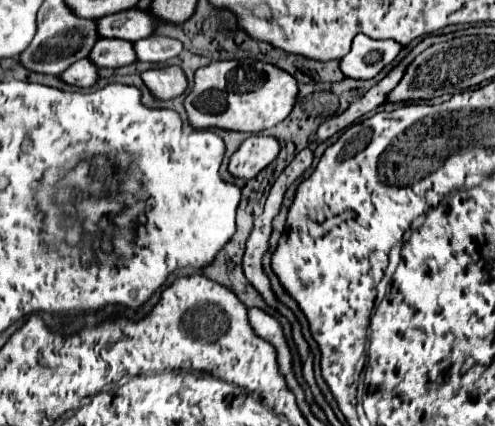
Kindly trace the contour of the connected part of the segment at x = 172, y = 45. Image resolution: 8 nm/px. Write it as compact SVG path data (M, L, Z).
M150 35L138 43L134 43L134 53L138 61L148 61L148 63L162 63L168 61L176 55L180 55L182 43L170 37L156 37Z

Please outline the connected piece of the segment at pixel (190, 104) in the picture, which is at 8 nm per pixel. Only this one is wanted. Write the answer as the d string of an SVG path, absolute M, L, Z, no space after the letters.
M232 59L210 63L194 73L194 85L184 97L188 123L194 129L228 129L240 133L260 133L284 121L298 95L296 79L264 61Z

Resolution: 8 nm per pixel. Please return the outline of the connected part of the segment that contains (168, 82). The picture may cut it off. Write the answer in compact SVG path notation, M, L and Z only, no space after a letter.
M180 67L150 69L150 71L144 71L140 77L146 83L146 87L150 89L150 93L156 99L160 99L160 101L178 97L188 87L188 81L186 81L186 77L184 77L184 73L182 73Z

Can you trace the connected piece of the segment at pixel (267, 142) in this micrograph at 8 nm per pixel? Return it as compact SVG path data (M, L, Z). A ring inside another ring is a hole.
M250 135L230 157L228 171L238 179L248 181L272 163L279 152L280 145L274 137Z

